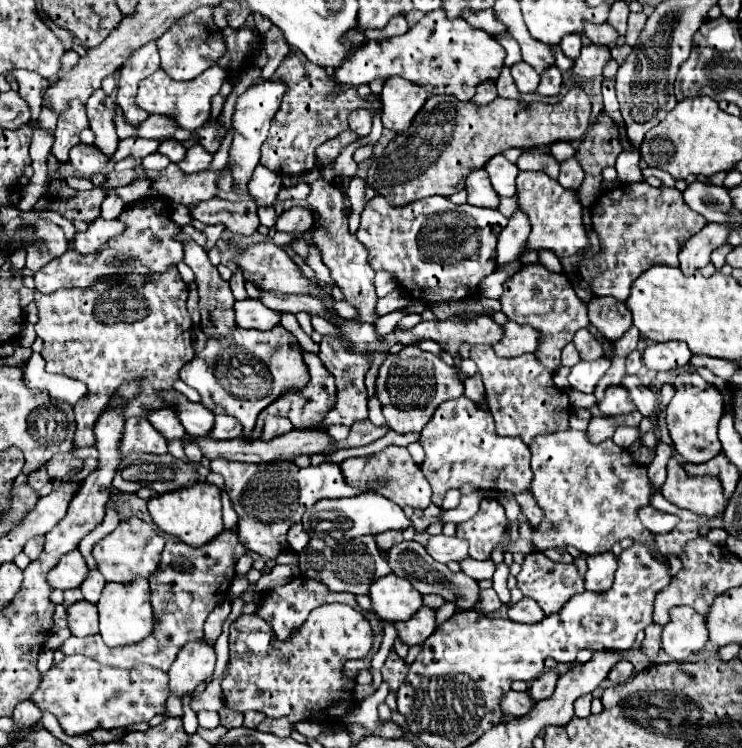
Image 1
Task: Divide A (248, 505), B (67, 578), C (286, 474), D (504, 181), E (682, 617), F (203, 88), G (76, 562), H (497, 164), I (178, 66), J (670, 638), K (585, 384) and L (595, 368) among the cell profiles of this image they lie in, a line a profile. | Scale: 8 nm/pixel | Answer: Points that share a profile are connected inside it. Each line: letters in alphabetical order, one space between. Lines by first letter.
A C
B G
D H
E J
F
I
K L

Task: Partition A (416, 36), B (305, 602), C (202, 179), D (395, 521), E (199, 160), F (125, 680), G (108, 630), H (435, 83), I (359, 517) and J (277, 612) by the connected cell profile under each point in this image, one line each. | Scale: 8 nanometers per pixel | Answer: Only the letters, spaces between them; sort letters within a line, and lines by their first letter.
A H
B J
C
D I
E
F
G

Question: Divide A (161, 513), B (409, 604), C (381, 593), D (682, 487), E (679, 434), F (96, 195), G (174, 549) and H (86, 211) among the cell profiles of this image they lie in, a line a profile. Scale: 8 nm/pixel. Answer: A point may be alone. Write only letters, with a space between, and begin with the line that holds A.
A
B C
D
E
F H
G

